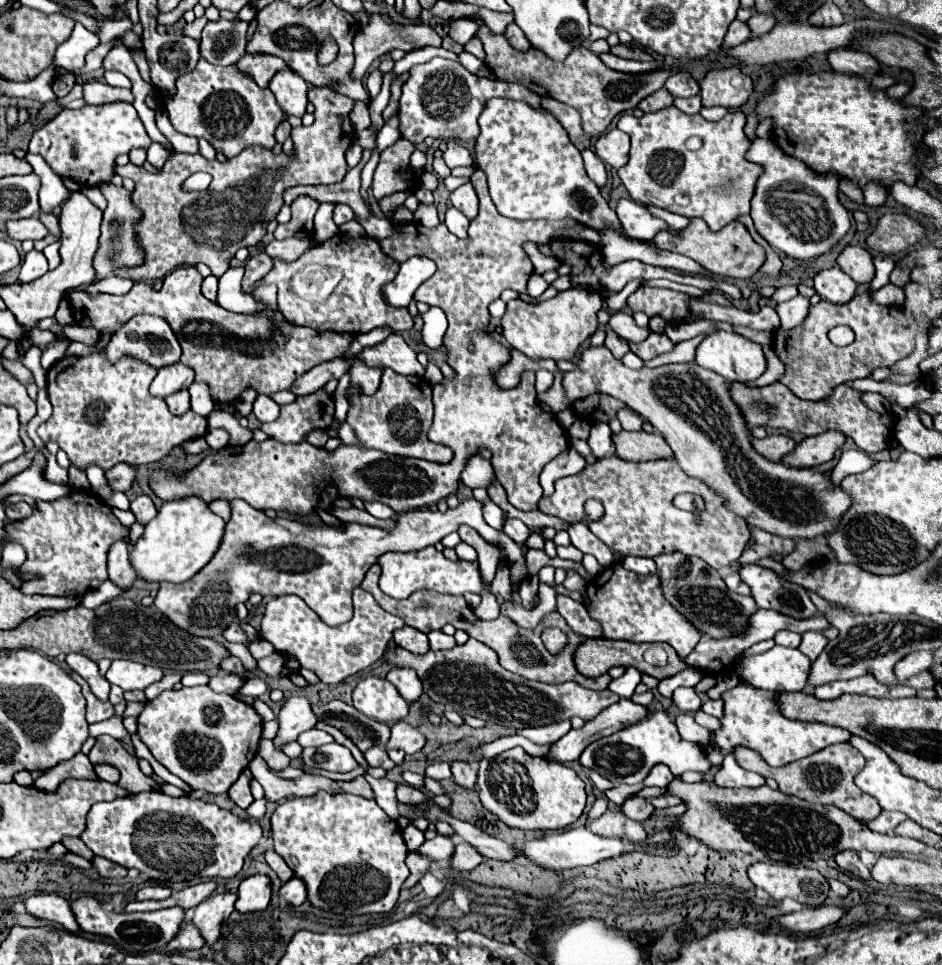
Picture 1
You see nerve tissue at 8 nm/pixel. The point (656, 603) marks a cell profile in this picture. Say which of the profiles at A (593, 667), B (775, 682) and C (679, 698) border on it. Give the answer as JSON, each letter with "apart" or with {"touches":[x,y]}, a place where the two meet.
{"A":{"touches":[646,641]},"B":"apart","C":"apart"}

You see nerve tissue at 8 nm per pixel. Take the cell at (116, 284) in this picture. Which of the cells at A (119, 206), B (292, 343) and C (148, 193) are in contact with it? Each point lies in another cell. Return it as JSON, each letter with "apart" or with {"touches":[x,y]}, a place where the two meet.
{"A":{"touches":[104,278]},"B":{"touches":[109,293]},"C":{"touches":[124,277]}}

